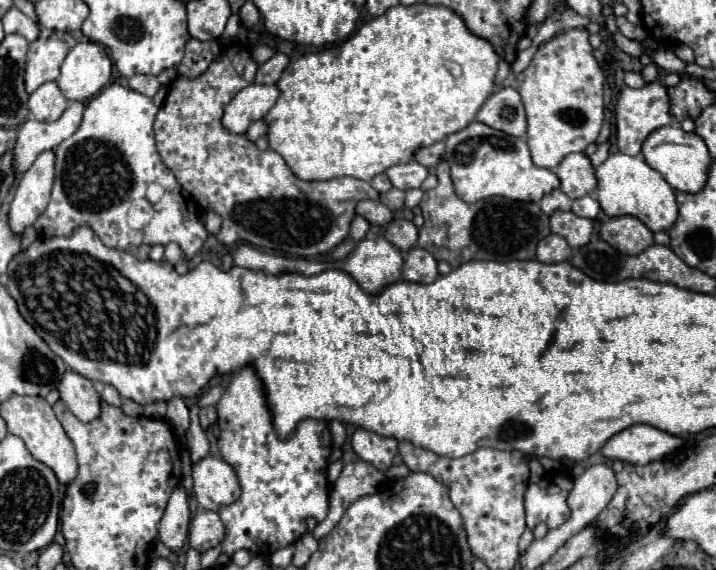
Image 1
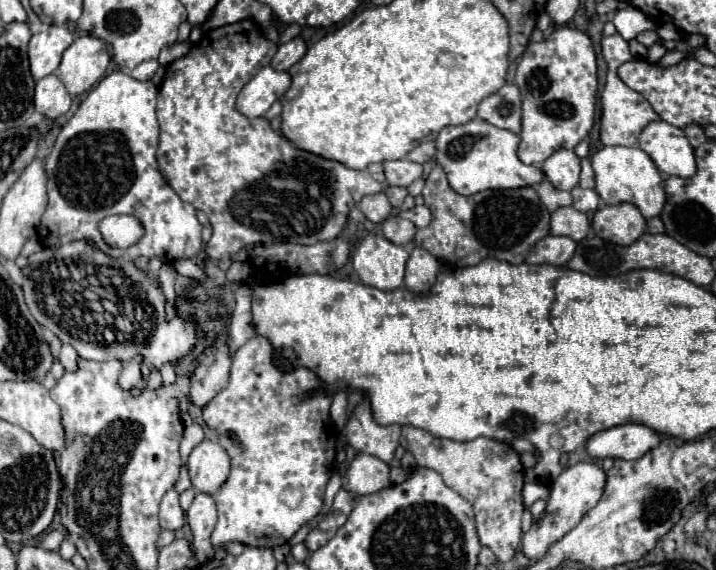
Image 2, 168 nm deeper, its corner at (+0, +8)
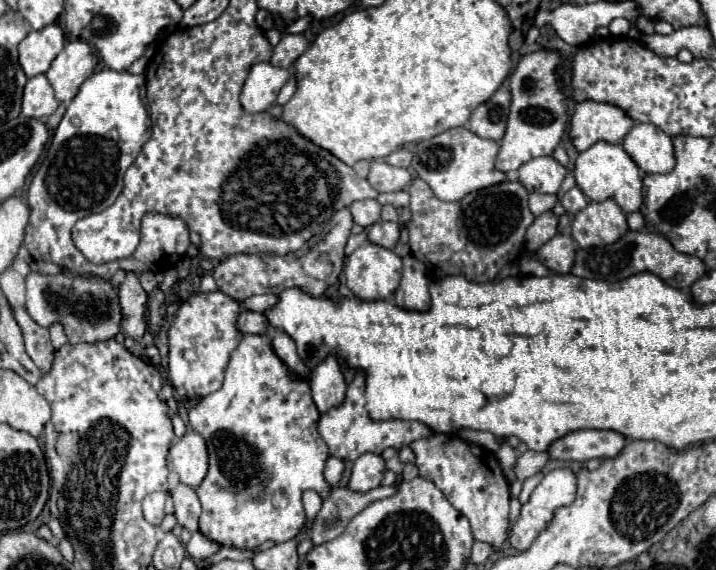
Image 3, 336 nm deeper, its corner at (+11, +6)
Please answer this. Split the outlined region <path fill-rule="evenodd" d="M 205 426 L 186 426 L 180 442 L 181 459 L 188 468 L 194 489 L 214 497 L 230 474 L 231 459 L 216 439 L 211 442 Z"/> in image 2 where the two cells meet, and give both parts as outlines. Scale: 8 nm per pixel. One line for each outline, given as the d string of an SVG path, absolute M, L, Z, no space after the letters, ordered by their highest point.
M197 423L185 427L180 442L180 455L184 462L188 460L189 454L191 454L193 448L201 444L203 439L208 438L208 434L203 434L203 430L206 432L205 426L200 426Z
M211 437L195 446L185 461L194 489L214 497L230 474L231 459L227 451Z

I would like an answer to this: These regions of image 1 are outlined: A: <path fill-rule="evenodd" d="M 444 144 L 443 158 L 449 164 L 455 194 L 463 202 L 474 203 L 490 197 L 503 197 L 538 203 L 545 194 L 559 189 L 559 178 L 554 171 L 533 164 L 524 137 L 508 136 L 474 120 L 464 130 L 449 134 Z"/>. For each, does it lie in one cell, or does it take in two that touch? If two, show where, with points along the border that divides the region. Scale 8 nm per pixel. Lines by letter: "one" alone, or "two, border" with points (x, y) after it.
A: one

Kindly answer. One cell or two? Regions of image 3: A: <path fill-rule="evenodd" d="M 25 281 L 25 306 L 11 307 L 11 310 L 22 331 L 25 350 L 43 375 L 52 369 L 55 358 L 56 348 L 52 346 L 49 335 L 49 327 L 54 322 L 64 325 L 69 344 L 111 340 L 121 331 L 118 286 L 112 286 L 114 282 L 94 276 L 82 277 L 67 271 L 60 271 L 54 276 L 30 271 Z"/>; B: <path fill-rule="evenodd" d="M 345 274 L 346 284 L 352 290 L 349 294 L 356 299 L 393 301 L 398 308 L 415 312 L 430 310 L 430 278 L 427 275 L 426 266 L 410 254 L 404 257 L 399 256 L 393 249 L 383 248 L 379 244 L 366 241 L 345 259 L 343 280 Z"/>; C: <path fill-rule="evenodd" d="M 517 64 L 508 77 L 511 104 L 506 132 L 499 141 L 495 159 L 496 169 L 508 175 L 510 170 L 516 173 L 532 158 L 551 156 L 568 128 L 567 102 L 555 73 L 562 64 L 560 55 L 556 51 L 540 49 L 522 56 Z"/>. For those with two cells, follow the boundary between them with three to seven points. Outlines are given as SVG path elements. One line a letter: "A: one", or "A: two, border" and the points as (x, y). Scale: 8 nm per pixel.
A: two, border (25, 306), (27, 313), (39, 325), (43, 325), (48, 329)
B: two, border (402, 256), (400, 258), (402, 261), (401, 277), (393, 300)
C: one

